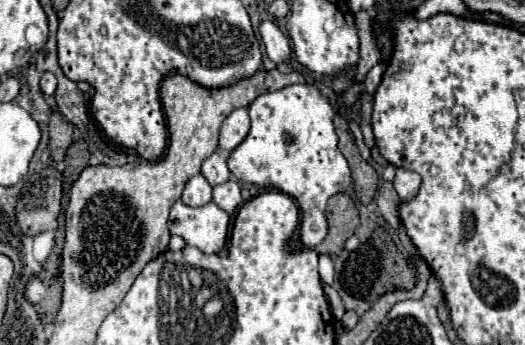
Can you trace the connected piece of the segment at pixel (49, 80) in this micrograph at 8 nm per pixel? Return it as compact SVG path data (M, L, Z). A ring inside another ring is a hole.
M43 73L39 87L41 87L41 91L43 91L45 95L53 95L55 89L57 89L57 79L55 79L55 75L53 75L53 73Z

